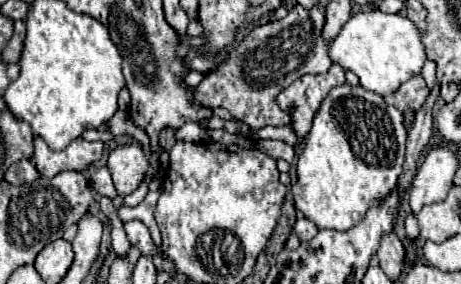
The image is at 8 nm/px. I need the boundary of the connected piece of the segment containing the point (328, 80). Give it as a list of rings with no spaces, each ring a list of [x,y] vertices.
[[[334,63],[326,75],[304,75],[302,79],[296,79],[286,91],[282,91],[282,95],[278,95],[280,107],[286,107],[286,111],[292,115],[292,125],[298,137],[310,131],[314,113],[322,99],[332,87],[338,85],[344,85],[344,69]]]

